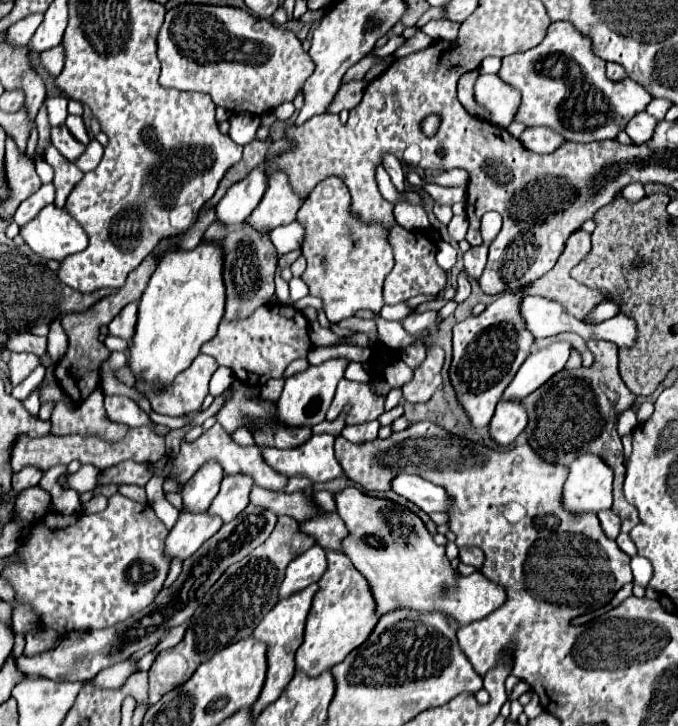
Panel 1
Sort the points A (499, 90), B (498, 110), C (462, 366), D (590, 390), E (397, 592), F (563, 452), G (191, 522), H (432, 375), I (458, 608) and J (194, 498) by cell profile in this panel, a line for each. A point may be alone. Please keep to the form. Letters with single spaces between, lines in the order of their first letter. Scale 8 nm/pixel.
A B
C
D F
E I
G
H
J

